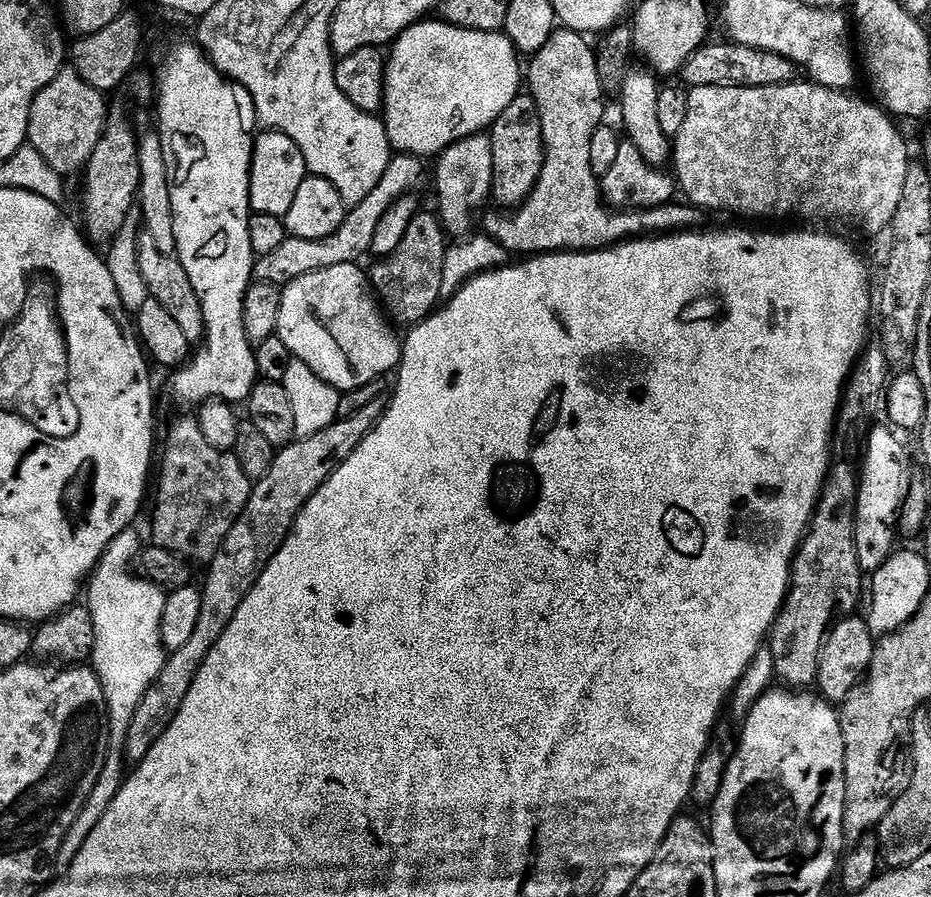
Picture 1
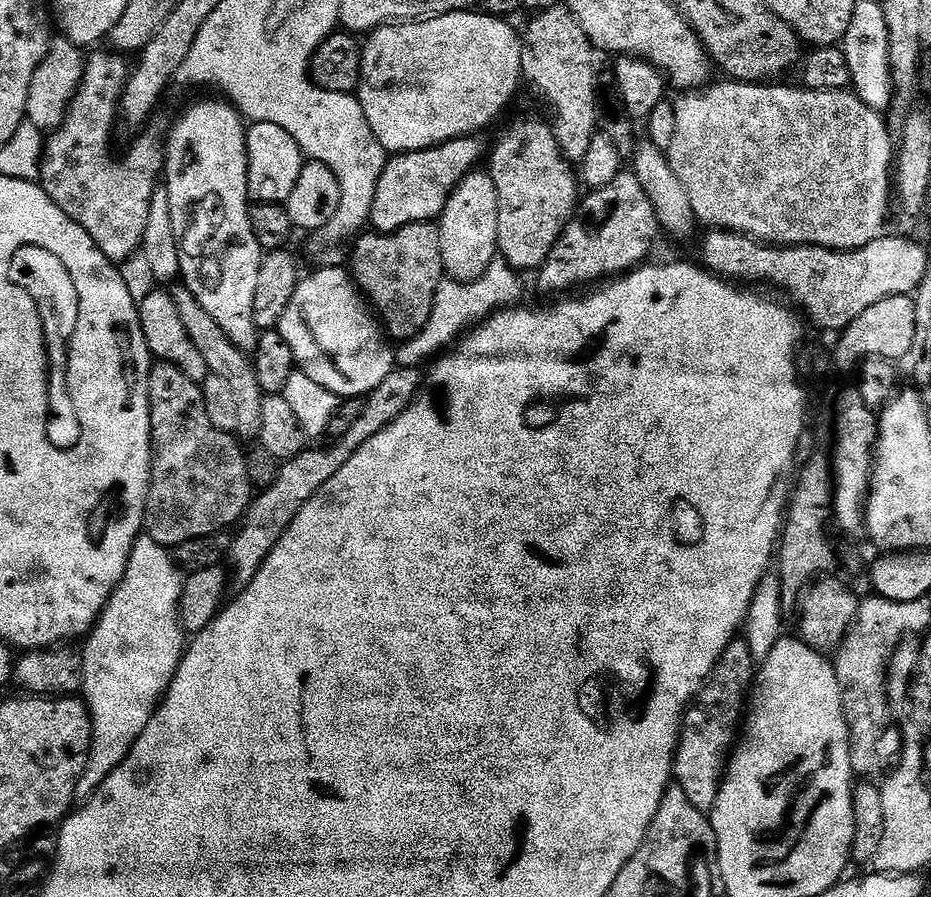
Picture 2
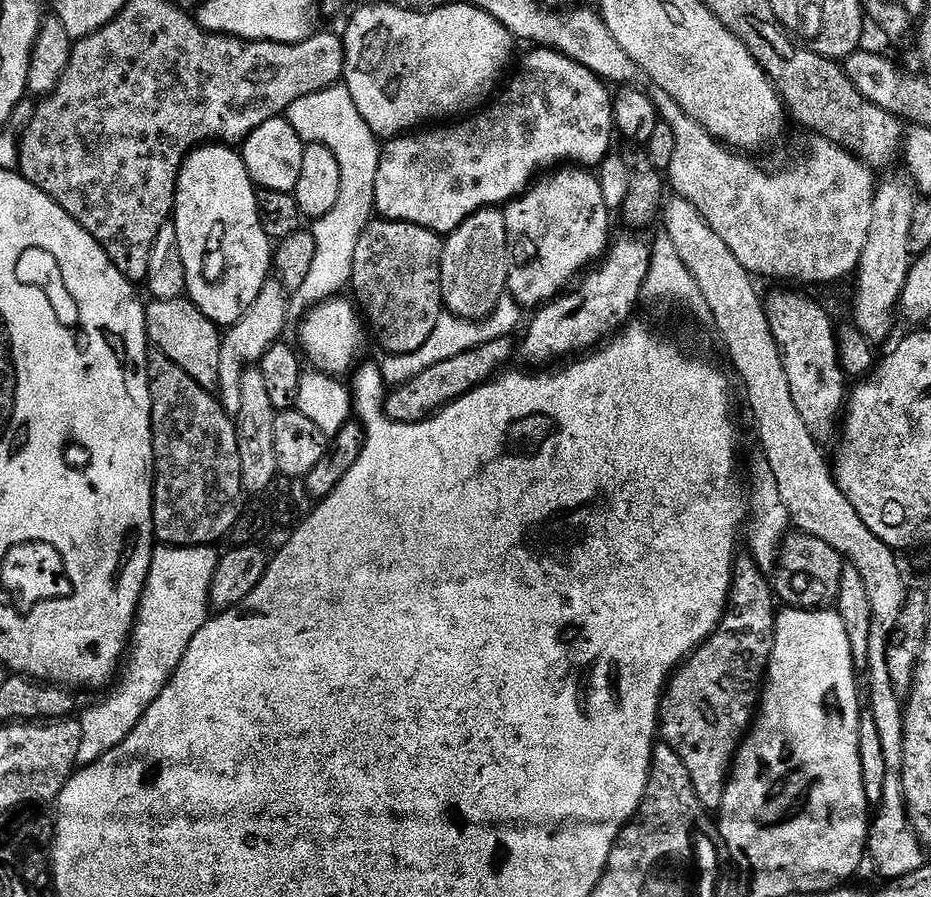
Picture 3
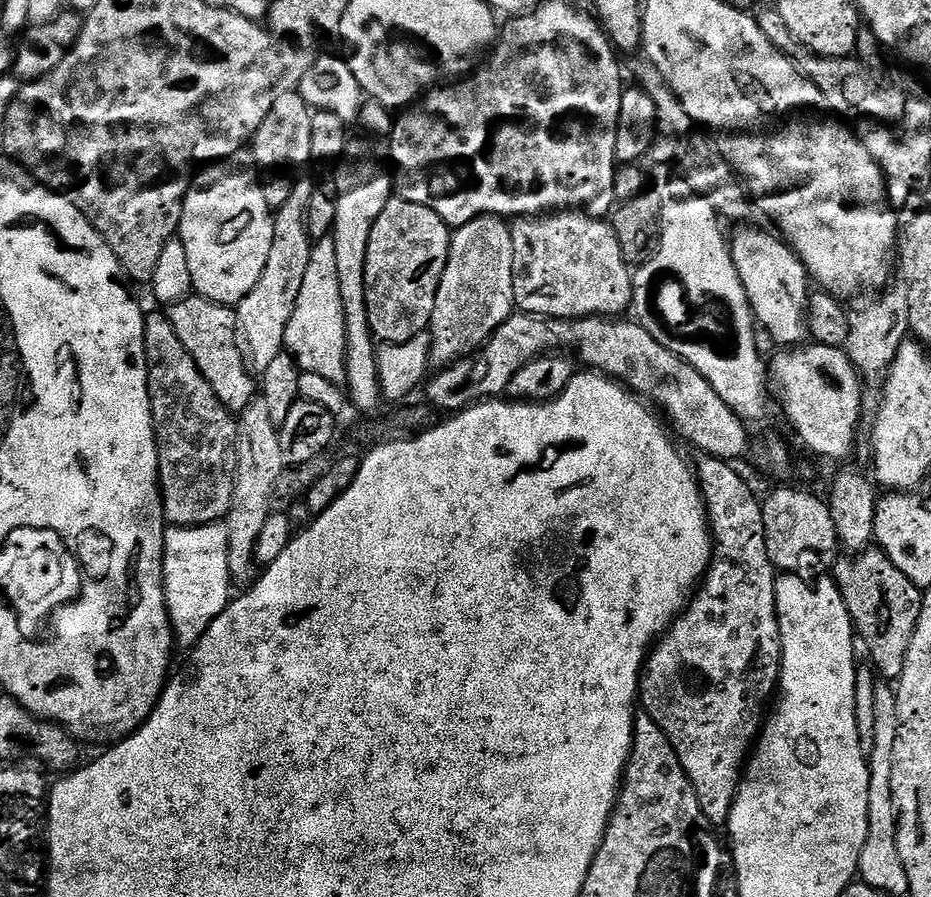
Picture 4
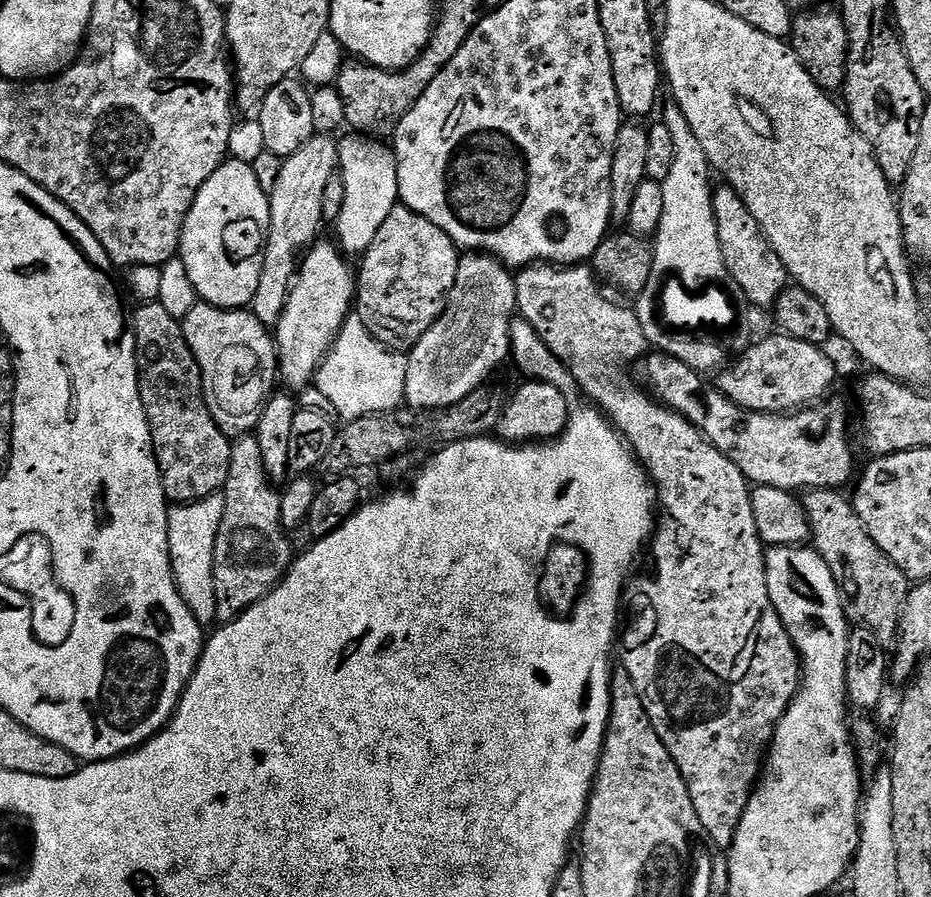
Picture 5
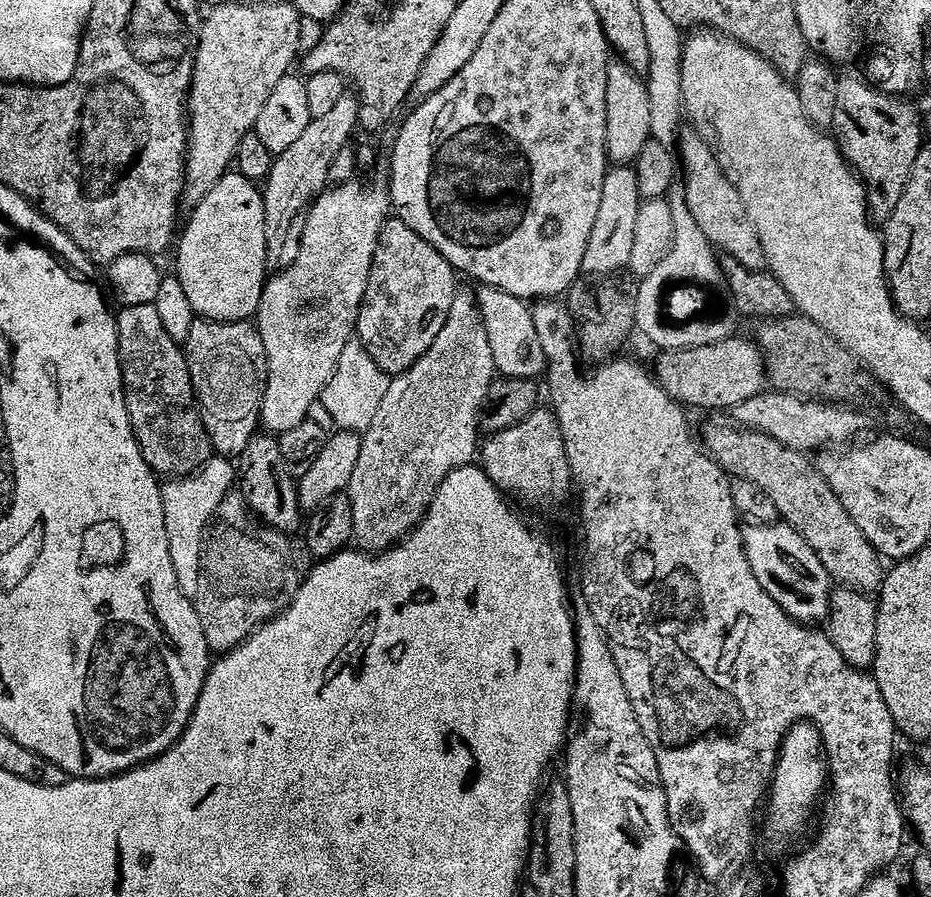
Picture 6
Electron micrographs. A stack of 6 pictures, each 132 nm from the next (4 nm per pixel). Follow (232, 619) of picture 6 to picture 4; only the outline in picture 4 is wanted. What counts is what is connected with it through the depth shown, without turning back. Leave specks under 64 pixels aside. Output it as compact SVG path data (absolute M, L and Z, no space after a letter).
M257 398L244 407L243 412L239 413L236 421L236 433L238 442L238 462L236 463L236 481L234 482L234 498L230 502L230 510L226 517L228 525L228 561L230 562L230 574L232 575L233 585L251 586L258 579L258 565L256 562L256 543L258 534L262 534L262 526L266 526L266 518L272 515L274 505L272 499L277 499L276 483L280 475L284 473L286 467L282 458L282 446L280 445L280 429L270 418L266 402L262 398Z

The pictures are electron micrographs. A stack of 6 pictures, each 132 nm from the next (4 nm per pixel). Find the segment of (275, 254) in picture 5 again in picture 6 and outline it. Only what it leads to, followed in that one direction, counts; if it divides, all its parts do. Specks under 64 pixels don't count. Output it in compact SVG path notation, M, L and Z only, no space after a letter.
M345 94L328 111L326 118L313 120L310 126L306 126L306 134L302 134L302 138L298 138L298 142L294 142L294 146L290 146L290 150L279 153L273 159L272 173L268 175L262 188L269 249L276 250L280 240L287 238L292 223L296 219L299 221L316 197L329 187L330 166L334 162L338 150L349 147L351 140L348 139L351 138L352 131L357 131L359 122L359 99L355 95Z

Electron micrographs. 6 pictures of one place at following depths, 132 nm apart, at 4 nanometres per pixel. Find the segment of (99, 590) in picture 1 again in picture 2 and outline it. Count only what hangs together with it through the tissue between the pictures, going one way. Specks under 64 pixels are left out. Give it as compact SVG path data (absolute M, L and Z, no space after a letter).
M142 534L132 547L130 562L126 566L122 582L108 599L104 612L83 641L84 665L80 671L84 683L82 699L92 716L92 745L86 770L78 782L77 805L85 804L98 790L98 786L102 786L102 782L106 782L106 778L110 778L110 774L118 770L118 766L130 754L134 742L138 742L142 730L146 730L168 689L172 687L172 679L186 651L186 633L180 625L180 599L185 579L185 573L175 555L154 542L154 538Z

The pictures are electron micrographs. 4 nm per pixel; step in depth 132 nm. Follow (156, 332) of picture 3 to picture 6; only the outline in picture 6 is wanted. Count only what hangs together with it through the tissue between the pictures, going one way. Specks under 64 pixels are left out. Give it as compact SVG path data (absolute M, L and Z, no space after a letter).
M198 318L190 330L186 355L190 378L196 391L196 402L200 406L200 417L206 426L206 434L210 434L213 453L220 458L238 458L246 446L250 446L262 424L260 407L264 401L264 387L268 384L268 355L259 327L252 322L222 324Z

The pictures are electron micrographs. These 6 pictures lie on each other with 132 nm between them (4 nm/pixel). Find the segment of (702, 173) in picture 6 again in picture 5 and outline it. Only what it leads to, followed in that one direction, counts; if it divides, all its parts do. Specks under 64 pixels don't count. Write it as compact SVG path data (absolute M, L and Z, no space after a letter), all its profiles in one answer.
M731 188L713 191L712 206L718 226L718 242L726 262L730 278L740 287L745 301L753 309L771 309L780 295L789 287L790 277L778 257L770 254L768 239L762 234L758 222L742 202L742 198Z

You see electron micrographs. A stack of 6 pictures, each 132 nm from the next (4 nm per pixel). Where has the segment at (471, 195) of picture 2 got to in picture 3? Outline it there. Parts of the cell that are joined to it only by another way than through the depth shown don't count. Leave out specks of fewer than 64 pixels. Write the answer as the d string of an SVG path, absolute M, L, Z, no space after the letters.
M487 206L447 233L440 259L444 306L453 316L481 321L496 309L508 285L508 239L503 211Z

